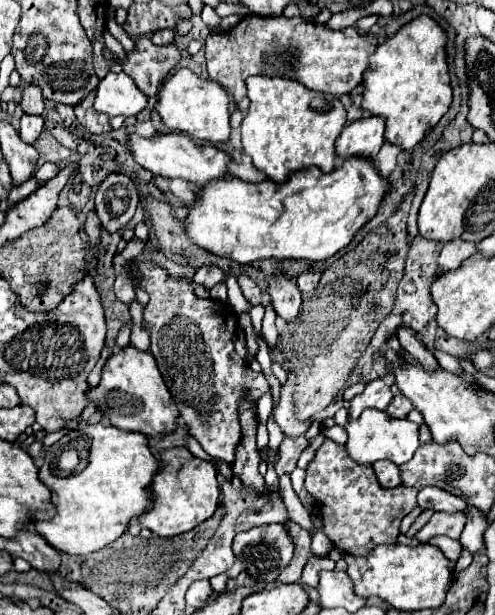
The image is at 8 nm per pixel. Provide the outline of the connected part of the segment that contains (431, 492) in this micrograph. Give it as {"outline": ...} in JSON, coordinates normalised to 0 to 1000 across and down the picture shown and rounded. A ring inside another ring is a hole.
{"outline":[[[861,790],[844,800],[844,823],[853,829],[893,829],[893,833],[921,833],[941,829],[941,816],[929,807],[905,803],[901,797],[889,797],[885,790]]]}

